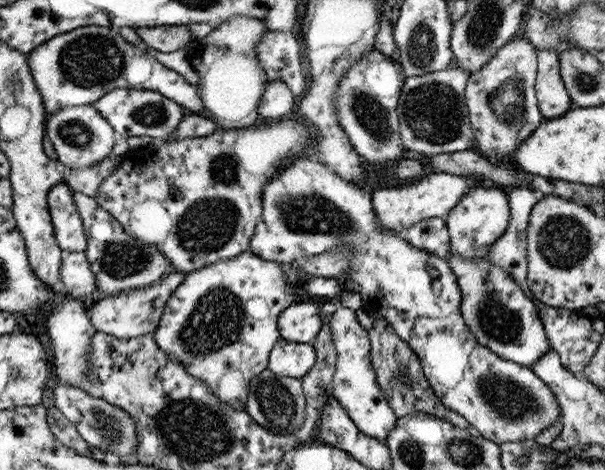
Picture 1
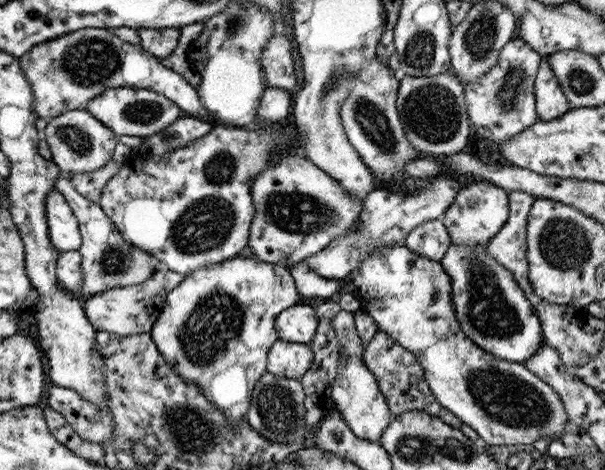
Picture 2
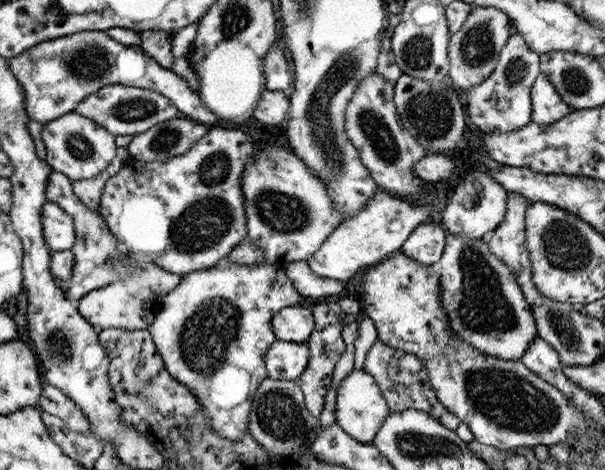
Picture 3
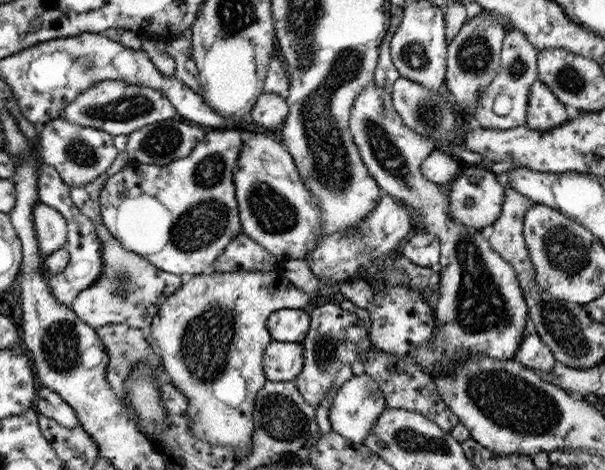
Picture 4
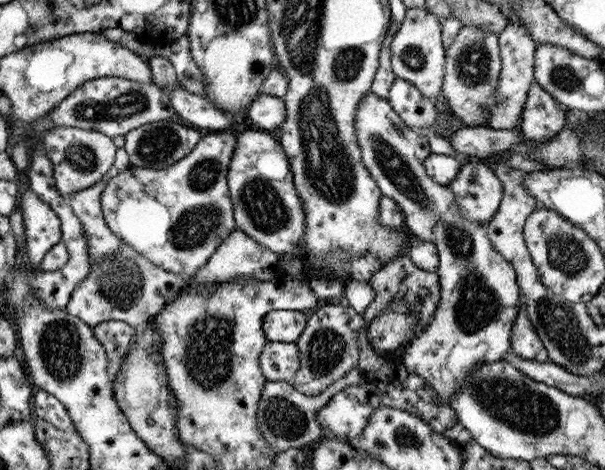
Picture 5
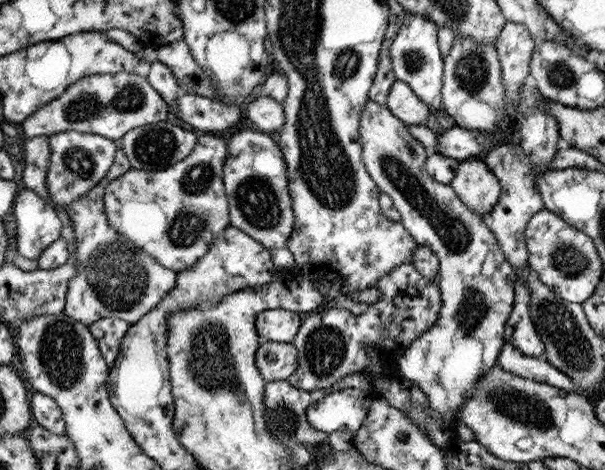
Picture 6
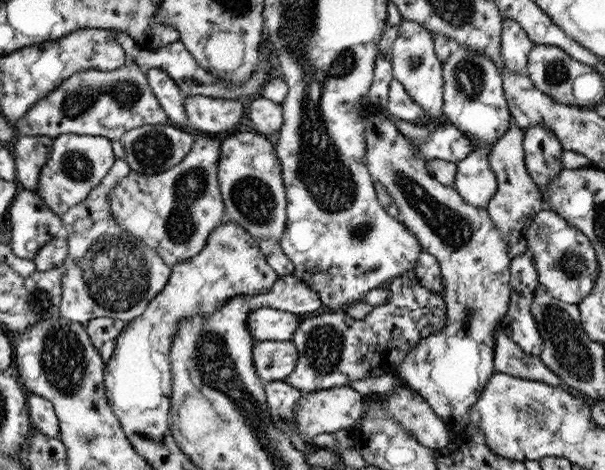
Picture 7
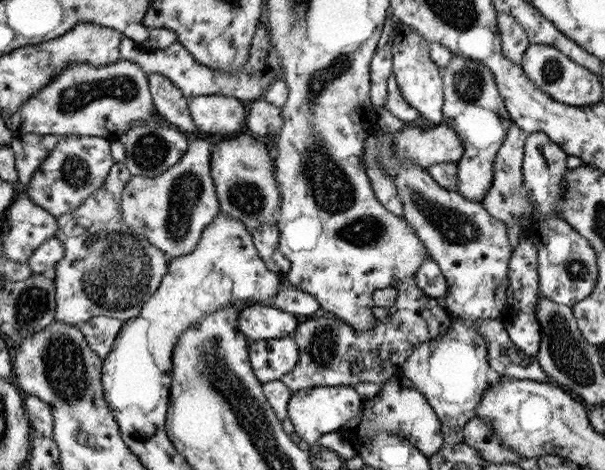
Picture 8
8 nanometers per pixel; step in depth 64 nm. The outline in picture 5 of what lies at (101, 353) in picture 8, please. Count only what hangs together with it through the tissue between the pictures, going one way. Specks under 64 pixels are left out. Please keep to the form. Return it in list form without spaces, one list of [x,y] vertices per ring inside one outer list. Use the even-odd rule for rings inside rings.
[[[109,320],[92,327],[92,333],[105,352],[108,380],[113,382],[120,374],[126,355],[130,354],[130,347],[136,338],[135,328],[123,321]]]

